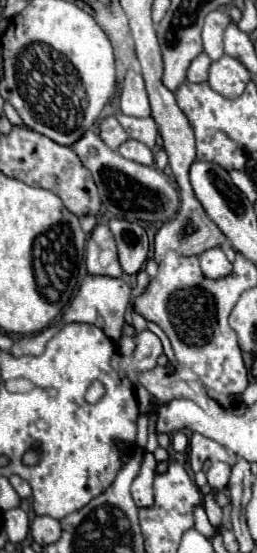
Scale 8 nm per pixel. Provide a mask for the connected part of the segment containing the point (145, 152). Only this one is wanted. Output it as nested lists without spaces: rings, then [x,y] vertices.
[[[127,139],[119,149],[117,153],[129,161],[135,161],[135,163],[141,163],[141,165],[153,165],[153,153],[147,145],[135,141],[135,139]]]

